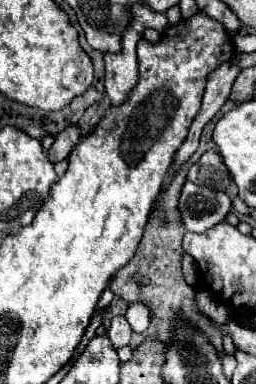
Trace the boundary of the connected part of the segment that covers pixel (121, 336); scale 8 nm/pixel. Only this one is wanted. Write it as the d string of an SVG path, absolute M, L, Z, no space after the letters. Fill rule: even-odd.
M112 317L112 323L108 327L108 337L116 349L128 345L128 341L132 337L132 329L130 329L128 321L124 317Z

